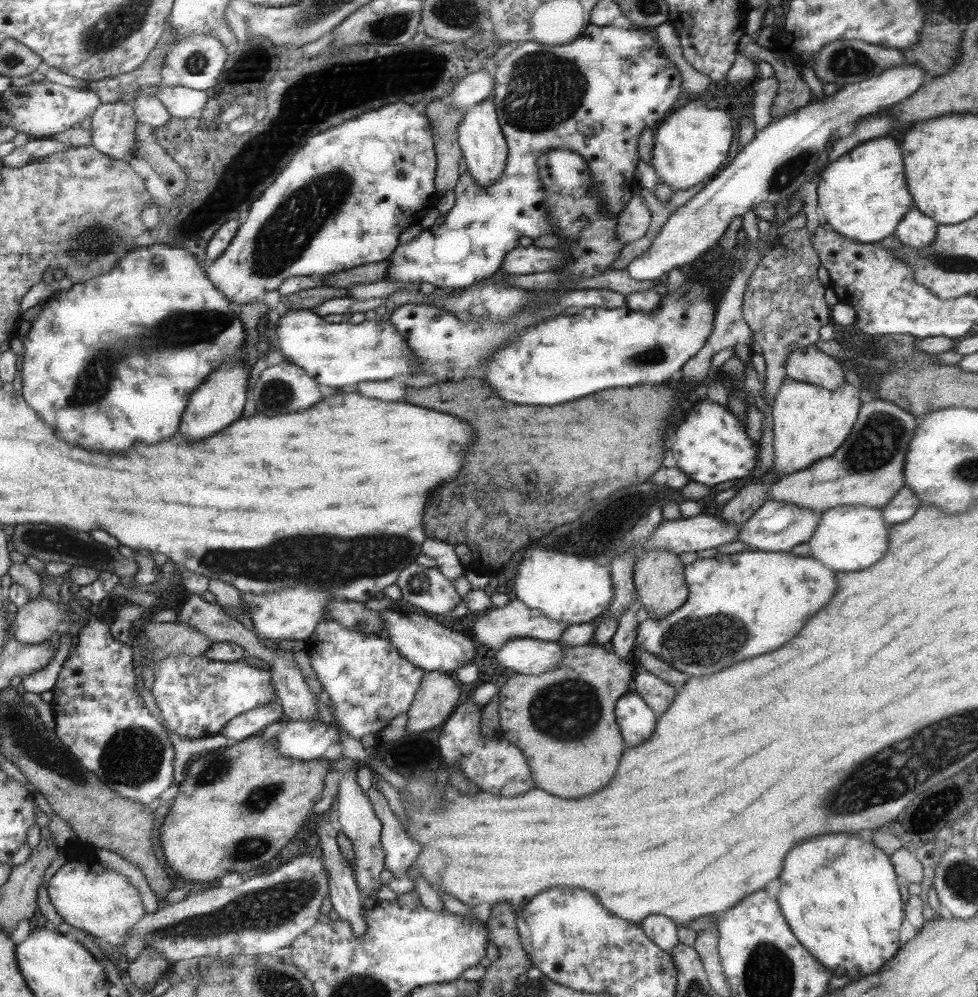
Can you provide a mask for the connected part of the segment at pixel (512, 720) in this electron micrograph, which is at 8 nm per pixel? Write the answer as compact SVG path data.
M590 643L579 646L561 644L561 646L564 652L564 660L553 670L537 675L511 673L506 676L505 681L498 688L497 694L497 698L499 699L499 734L509 739L512 743L515 743L526 756L527 762L533 762L533 766L530 766L530 770L533 776L537 774L537 782L535 782L536 788L539 788L539 790L549 790L549 794L557 794L557 798L581 798L581 796L593 794L593 792L597 792L597 790L601 790L603 786L609 784L609 780L613 778L613 774L615 774L615 770L617 770L619 758L621 758L621 754L624 754L626 745L624 737L620 734L620 727L616 722L615 708L619 698L630 690L632 668L626 662L621 662L621 659L617 658L617 655L613 654L606 646Z

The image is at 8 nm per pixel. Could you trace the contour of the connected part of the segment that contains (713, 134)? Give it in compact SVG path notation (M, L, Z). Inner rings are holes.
M702 97L702 100L687 101L681 108L671 113L665 122L654 128L654 147L649 164L654 168L659 180L664 185L673 186L674 190L687 190L703 180L715 177L723 160L727 158L727 150L729 150L731 142L735 142L729 116L723 114L720 109L701 110L701 108L705 108L703 99L706 97Z

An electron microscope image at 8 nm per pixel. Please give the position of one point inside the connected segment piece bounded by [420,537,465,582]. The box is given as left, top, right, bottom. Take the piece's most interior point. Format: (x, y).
(446, 561)

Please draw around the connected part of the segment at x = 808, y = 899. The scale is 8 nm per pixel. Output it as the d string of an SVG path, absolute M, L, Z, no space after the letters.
M851 833L823 834L811 838L811 840L805 840L789 850L788 856L784 858L784 868L780 873L779 882L780 891L776 901L780 905L781 914L784 915L792 934L796 936L797 942L801 944L801 947L804 947L817 960L817 963L820 963L831 975L837 978L845 976L851 981L857 981L862 977L879 972L885 966L885 963L895 957L895 952L899 948L899 934L897 932L899 932L899 924L901 924L901 918L903 918L901 896L899 896L899 890L897 890L895 872L893 872L890 858L887 858L873 844L869 844L869 842L865 842L864 839Z

